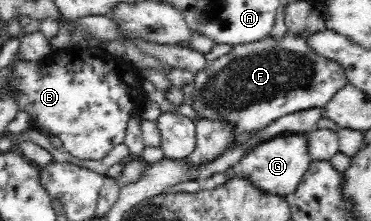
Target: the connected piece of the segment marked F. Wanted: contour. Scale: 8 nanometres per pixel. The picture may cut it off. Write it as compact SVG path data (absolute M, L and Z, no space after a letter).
M287 33L281 38L268 37L263 40L251 43L235 45L227 53L209 63L207 68L204 68L201 72L195 75L195 86L193 87L191 107L197 112L197 119L225 119L235 125L235 137L244 137L246 133L252 133L264 125L270 125L270 122L276 121L279 117L288 115L289 113L302 112L307 109L319 109L322 110L324 106L345 86L349 84L347 78L346 69L335 61L332 61L322 55L316 54L308 44L306 44L306 38L301 38L298 35Z

